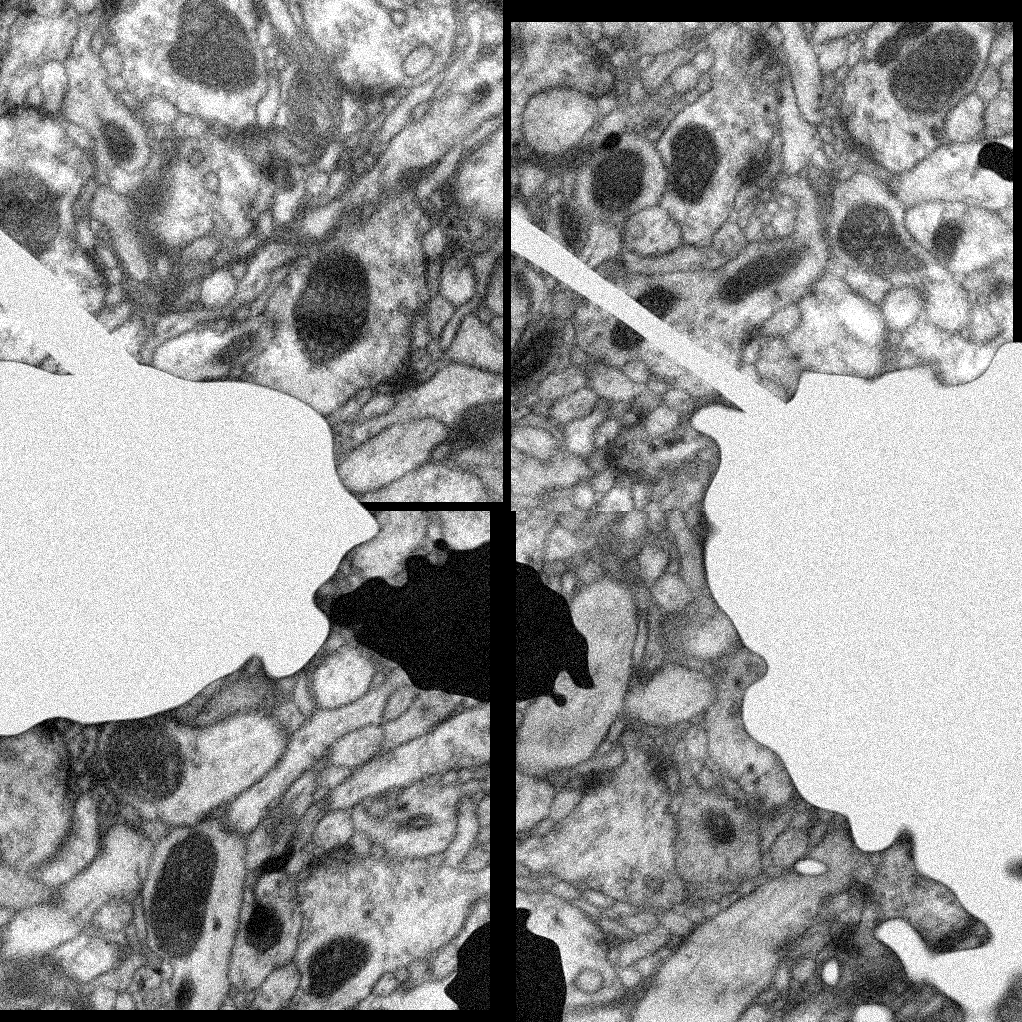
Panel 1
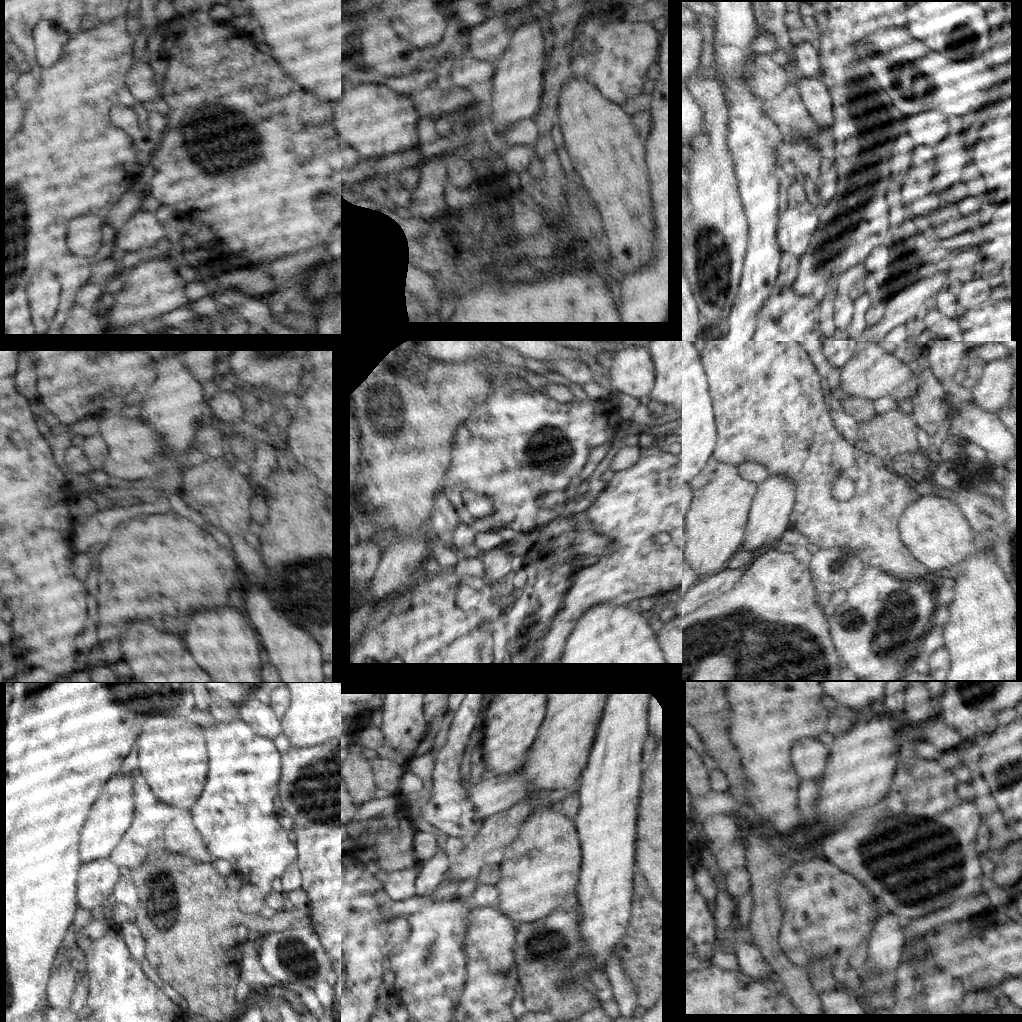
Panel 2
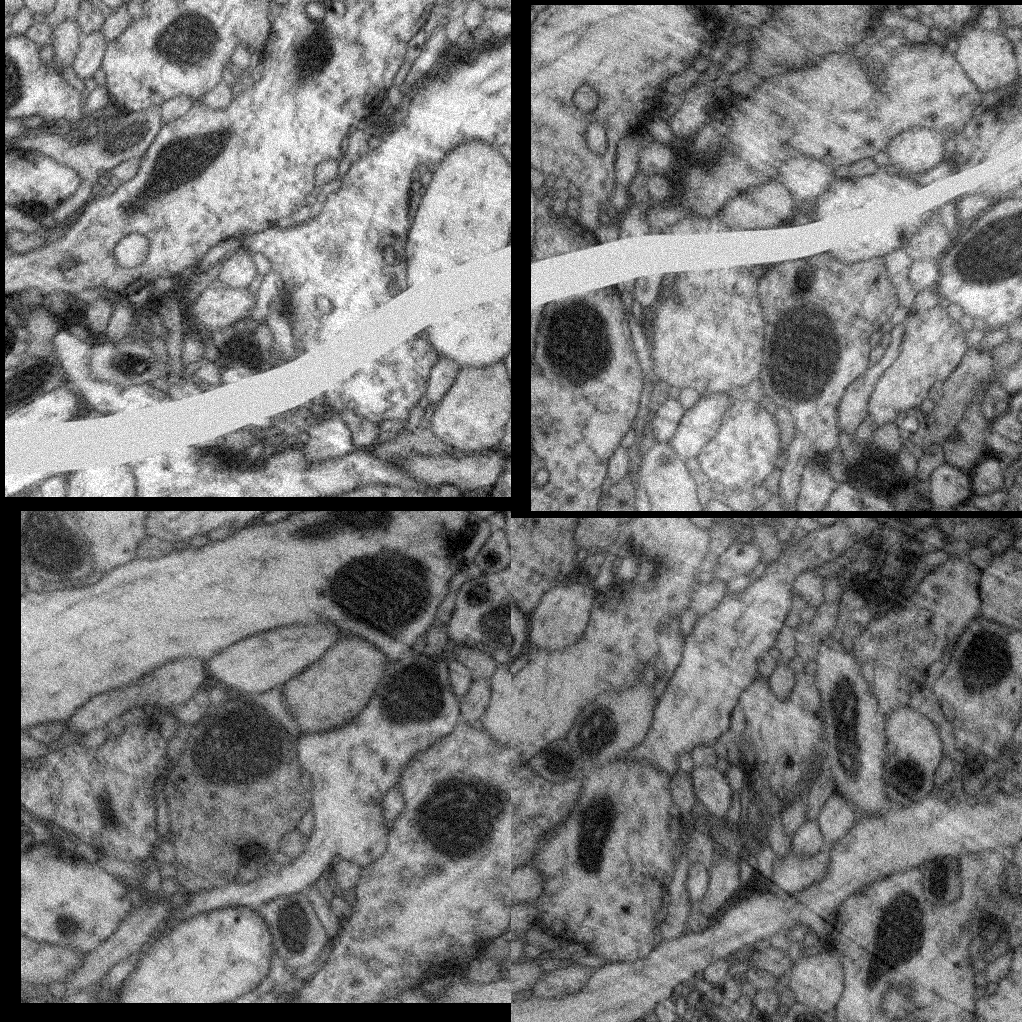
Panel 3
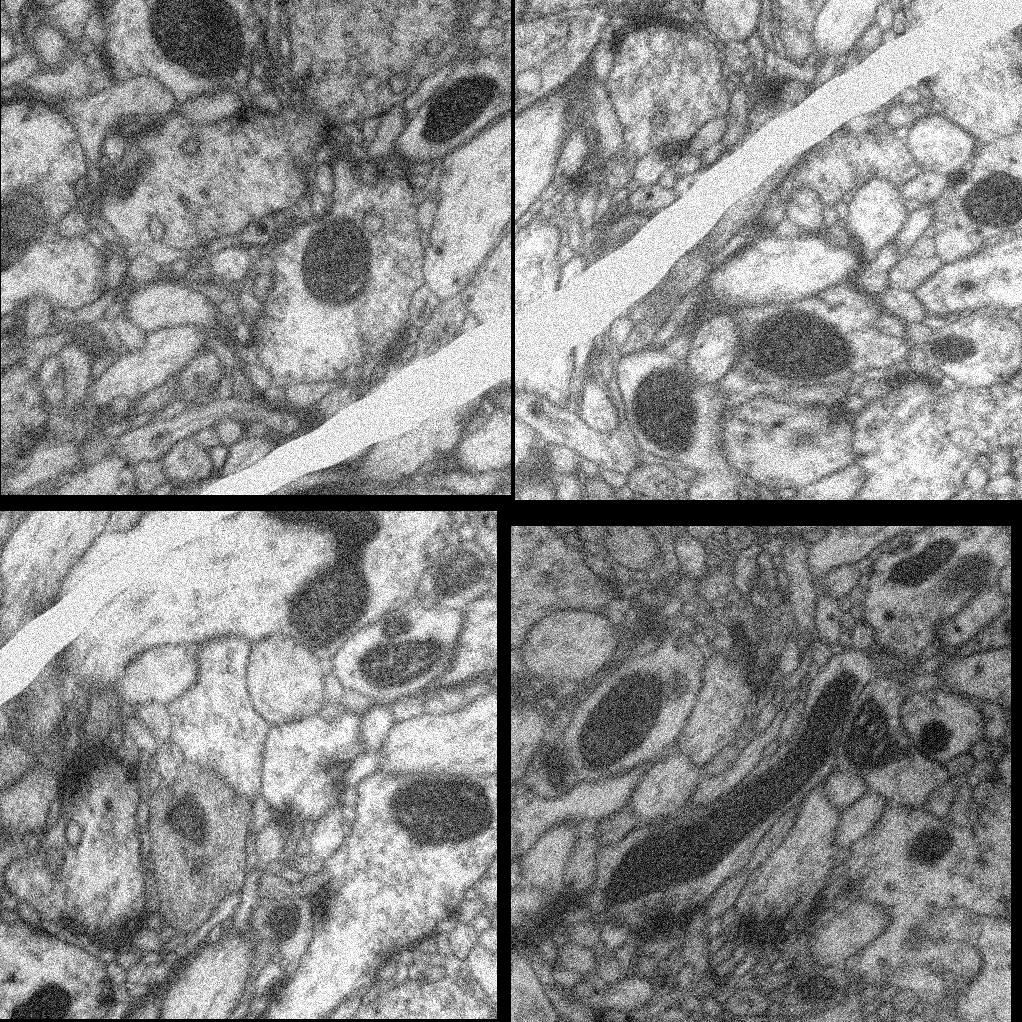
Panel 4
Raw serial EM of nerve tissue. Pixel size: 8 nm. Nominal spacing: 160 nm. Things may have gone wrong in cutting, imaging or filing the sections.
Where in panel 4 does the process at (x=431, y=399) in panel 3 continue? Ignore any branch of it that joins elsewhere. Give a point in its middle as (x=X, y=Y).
(x=424, y=302)

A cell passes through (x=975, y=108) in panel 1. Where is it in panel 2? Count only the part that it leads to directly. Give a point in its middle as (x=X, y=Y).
(x=853, y=223)

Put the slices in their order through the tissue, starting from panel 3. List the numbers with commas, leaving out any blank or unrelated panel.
3, 2, 4, 1

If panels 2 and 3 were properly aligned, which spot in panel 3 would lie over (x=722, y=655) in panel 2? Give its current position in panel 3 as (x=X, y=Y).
(x=386, y=542)

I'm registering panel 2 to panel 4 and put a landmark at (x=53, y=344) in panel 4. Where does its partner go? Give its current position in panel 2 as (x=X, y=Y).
(x=456, y=89)

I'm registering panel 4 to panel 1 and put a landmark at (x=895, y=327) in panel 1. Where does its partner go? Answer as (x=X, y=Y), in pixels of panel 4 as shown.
(x=876, y=824)

